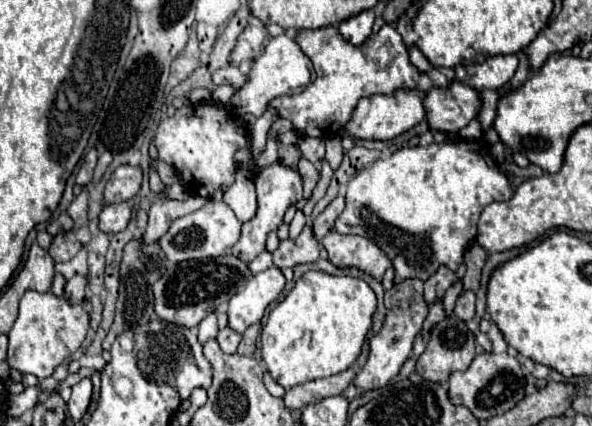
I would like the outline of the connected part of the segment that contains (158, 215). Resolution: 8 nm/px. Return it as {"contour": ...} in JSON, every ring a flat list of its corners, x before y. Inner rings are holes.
{"contour":[[156,194,148,210,148,228,142,240,148,244,158,242,158,238,166,232,166,226,170,226,174,218,200,210,204,204,206,204,206,198,202,196,190,196,186,200,172,200,166,194]]}

